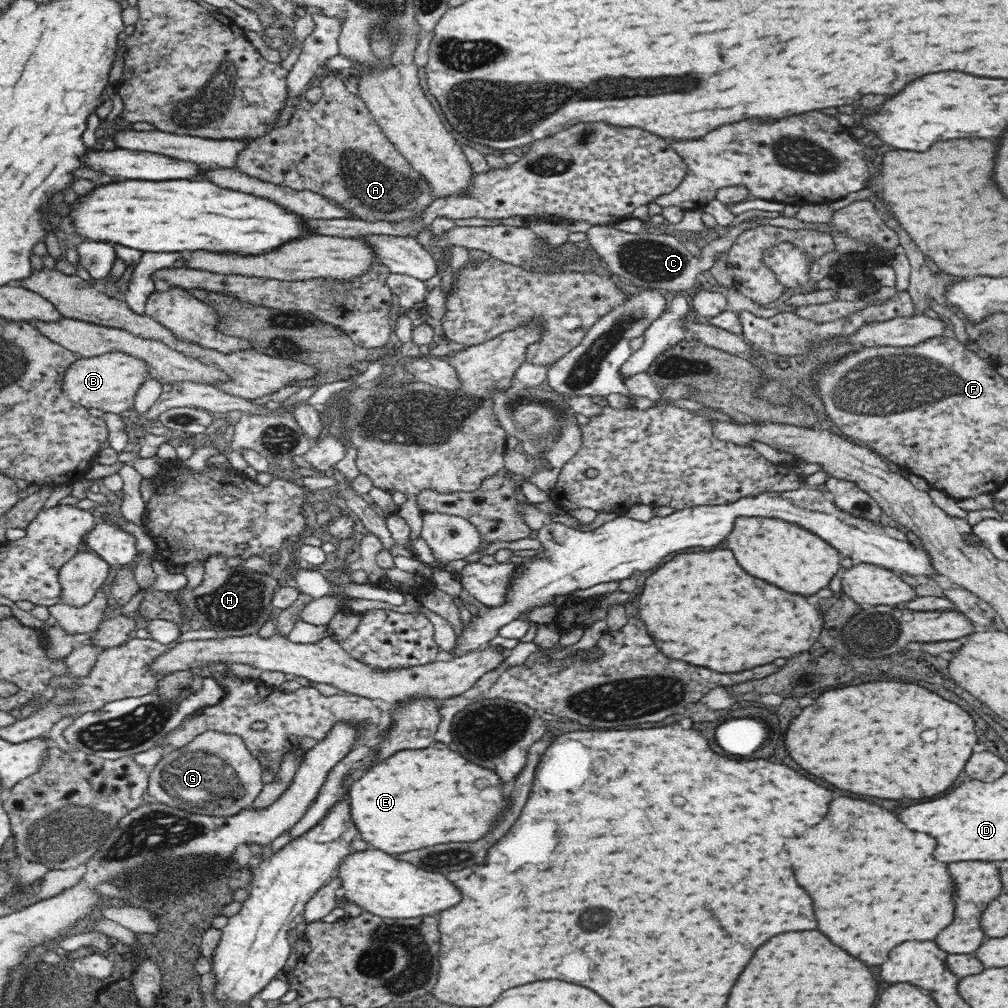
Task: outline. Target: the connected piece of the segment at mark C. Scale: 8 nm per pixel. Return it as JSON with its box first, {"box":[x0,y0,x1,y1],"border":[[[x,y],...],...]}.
{"box":[586,215,869,292],"border":[[[782,215],[774,219],[753,217],[750,220],[745,220],[739,226],[730,229],[726,236],[722,236],[718,240],[712,240],[703,248],[696,250],[687,246],[677,234],[654,234],[652,231],[629,234],[628,232],[618,231],[610,225],[592,225],[586,234],[592,250],[596,253],[597,260],[600,261],[607,273],[618,275],[625,282],[640,288],[650,288],[662,292],[668,290],[692,292],[698,287],[696,284],[698,274],[708,273],[709,269],[716,264],[716,254],[728,252],[742,232],[758,226],[776,226],[777,228],[788,228],[788,230],[810,228],[810,230],[828,232],[834,238],[835,249],[841,255],[863,253],[869,247],[868,244],[858,243],[851,239],[846,233],[840,233],[832,224],[804,223],[796,218],[783,217]]]}

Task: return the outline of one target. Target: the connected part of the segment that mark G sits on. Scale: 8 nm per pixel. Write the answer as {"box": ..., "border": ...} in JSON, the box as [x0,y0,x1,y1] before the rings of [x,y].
{"box":[148,731,264,816],"border":[[[214,731],[199,734],[184,749],[164,754],[158,764],[149,769],[148,794],[156,800],[155,802],[188,812],[196,812],[196,814],[206,814],[206,816],[234,816],[234,814],[238,814],[244,808],[251,806],[264,786],[262,784],[262,765],[248,751],[244,741],[241,736],[236,734]]]}

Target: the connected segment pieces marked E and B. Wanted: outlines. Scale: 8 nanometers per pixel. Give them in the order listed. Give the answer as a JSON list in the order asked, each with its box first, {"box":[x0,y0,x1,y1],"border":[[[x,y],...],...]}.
[{"box":[350,750,508,854],"border":[[[404,750],[372,766],[350,790],[352,820],[370,846],[402,854],[446,842],[476,842],[490,832],[508,806],[500,776],[454,750]]]},{"box":[61,352,152,414],"border":[[[107,352],[103,355],[93,357],[78,357],[63,372],[61,390],[76,404],[86,408],[98,408],[102,412],[112,414],[125,414],[133,400],[137,390],[145,384],[146,379],[152,378],[147,364],[134,356],[123,352]]]}]

